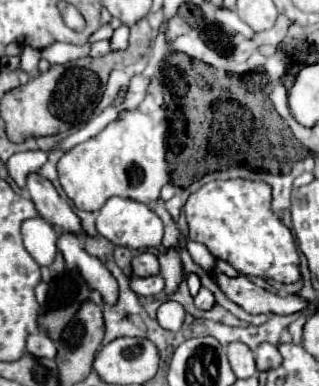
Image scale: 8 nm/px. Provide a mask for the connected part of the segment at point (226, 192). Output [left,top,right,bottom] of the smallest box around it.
[185,179,299,283]

